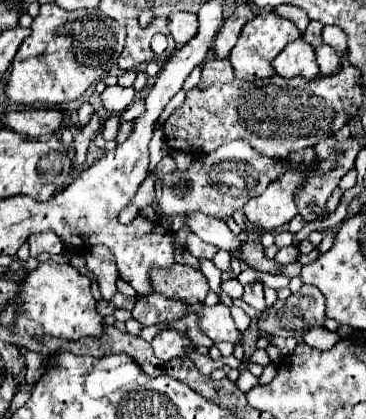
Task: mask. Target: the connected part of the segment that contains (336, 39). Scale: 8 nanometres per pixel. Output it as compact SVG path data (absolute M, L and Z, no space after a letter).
M324 26L322 38L328 46L332 46L340 56L346 54L346 34L338 26Z

